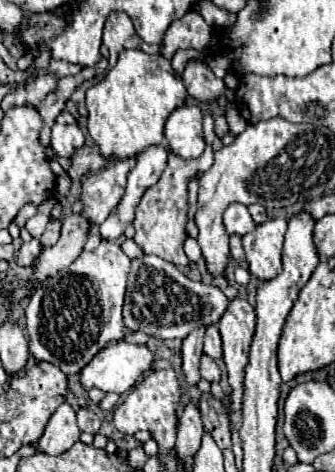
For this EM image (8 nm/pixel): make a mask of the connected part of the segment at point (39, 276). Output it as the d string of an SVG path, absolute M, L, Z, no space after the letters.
M71 214L63 220L61 238L55 246L43 248L41 256L35 260L35 278L33 282L45 280L47 276L57 274L73 264L73 260L83 252L83 244L91 234L93 224L83 214Z

